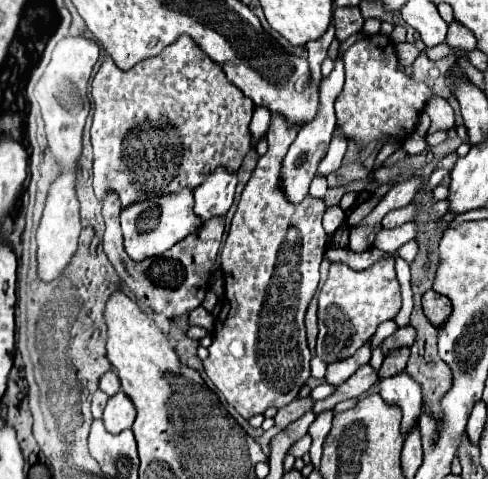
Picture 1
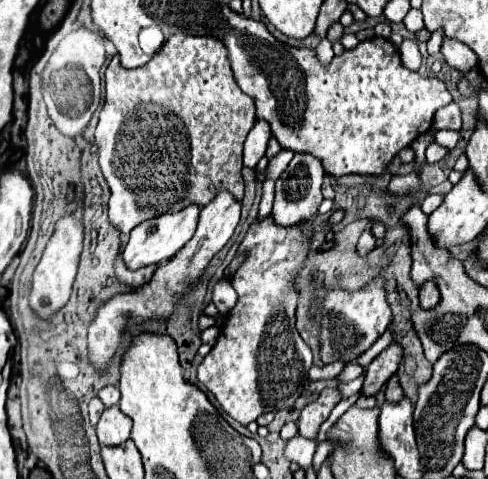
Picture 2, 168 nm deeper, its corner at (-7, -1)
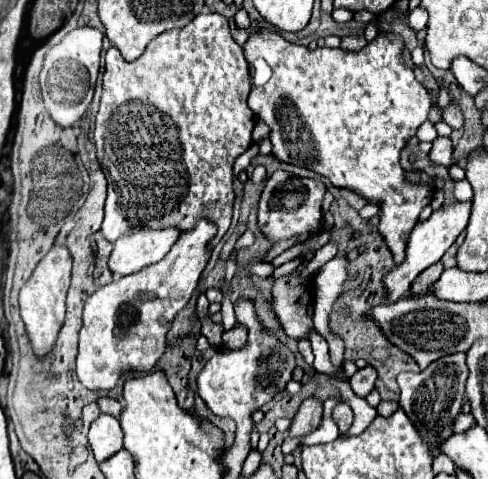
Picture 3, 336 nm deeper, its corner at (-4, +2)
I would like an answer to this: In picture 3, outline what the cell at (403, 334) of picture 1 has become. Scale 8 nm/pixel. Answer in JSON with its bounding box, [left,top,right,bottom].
[349,366,377,398]

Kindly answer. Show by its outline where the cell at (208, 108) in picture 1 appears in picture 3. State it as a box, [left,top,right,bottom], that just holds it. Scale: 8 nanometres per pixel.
[95,14,255,246]

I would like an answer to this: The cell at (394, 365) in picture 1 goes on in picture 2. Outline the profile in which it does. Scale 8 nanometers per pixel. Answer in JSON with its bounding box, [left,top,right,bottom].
[386,375,404,401]

